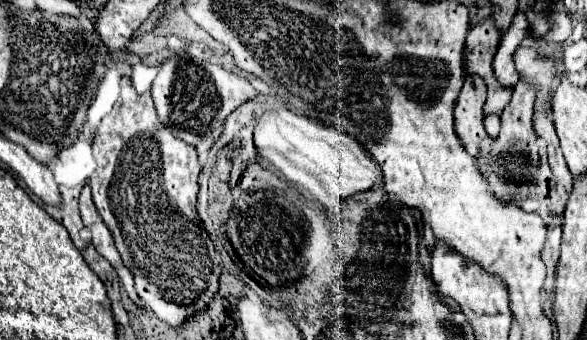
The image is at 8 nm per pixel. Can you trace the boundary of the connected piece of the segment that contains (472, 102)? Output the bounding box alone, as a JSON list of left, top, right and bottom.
[454,76,487,148]

